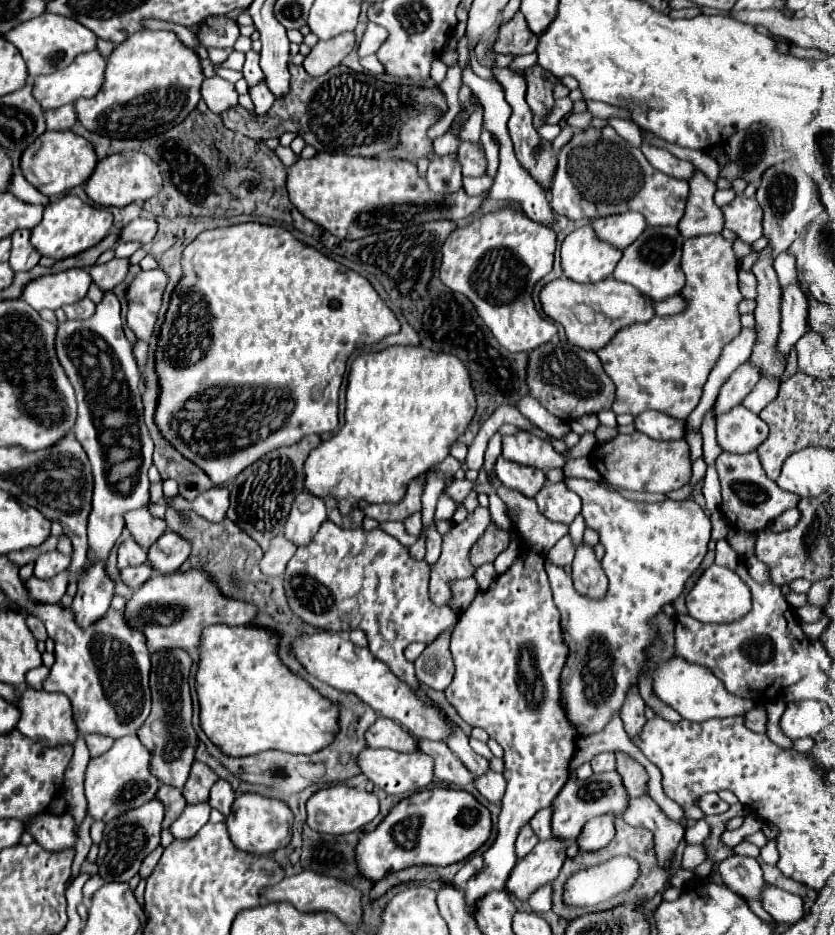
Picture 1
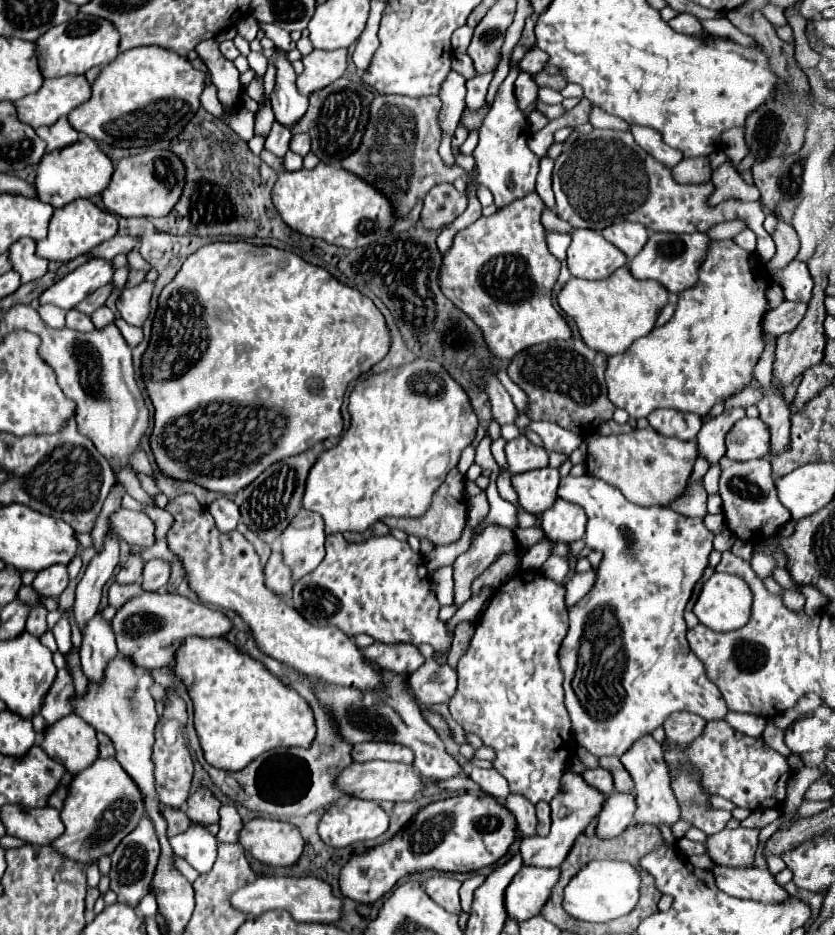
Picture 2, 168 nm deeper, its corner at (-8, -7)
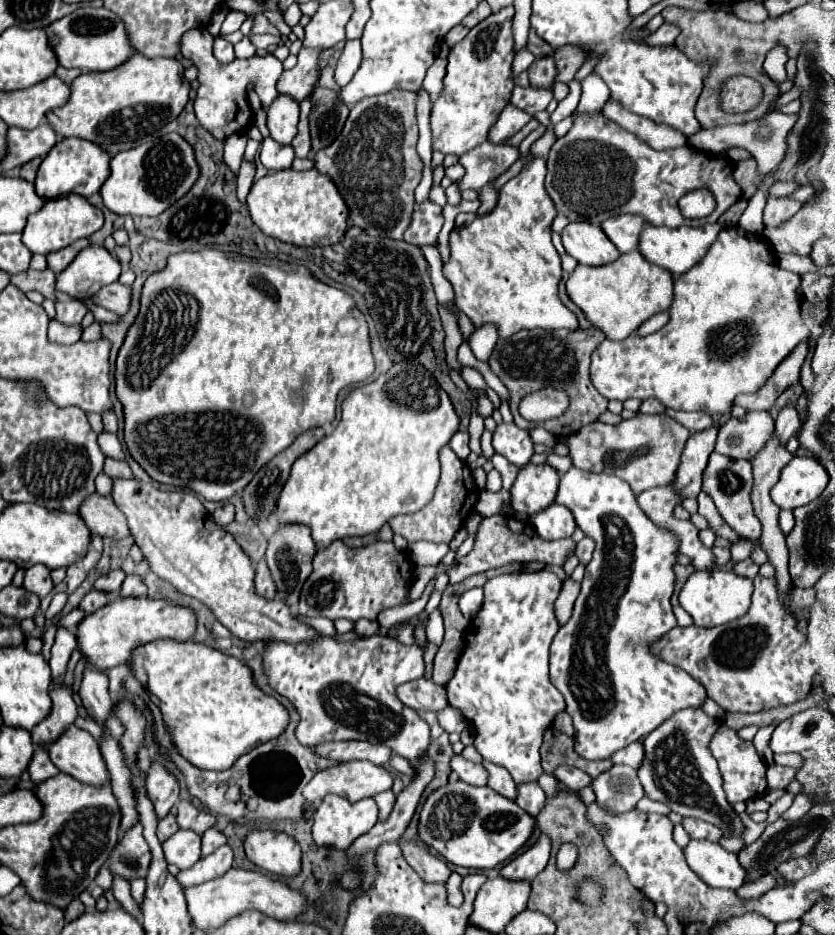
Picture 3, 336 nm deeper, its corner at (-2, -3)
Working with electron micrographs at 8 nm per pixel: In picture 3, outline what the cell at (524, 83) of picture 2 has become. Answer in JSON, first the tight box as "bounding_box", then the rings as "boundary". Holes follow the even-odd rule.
{"bounding_box":[512,48,534,78],"boundary":[[[526,48],[524,50],[520,50],[518,54],[516,54],[516,58],[514,58],[514,64],[512,64],[512,76],[516,78],[520,72],[524,72],[524,70],[528,70],[528,66],[534,62],[534,54],[530,54]]]}

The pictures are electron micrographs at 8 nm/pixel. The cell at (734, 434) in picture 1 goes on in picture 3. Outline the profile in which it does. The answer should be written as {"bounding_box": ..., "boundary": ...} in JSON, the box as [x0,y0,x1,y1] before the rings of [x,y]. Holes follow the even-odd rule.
{"bounding_box":[716,412,774,460],"boundary":[[[748,412],[744,418],[730,418],[722,424],[716,440],[716,452],[728,458],[752,460],[774,430],[768,412]]]}

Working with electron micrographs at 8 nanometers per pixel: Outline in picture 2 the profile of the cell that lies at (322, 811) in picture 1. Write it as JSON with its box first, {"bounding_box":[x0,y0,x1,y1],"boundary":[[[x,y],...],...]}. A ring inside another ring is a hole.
{"bounding_box":[318,798,388,848],"boundary":[[[350,798],[344,806],[332,806],[324,812],[318,834],[332,848],[346,848],[354,842],[366,842],[388,830],[388,814],[378,802]]]}

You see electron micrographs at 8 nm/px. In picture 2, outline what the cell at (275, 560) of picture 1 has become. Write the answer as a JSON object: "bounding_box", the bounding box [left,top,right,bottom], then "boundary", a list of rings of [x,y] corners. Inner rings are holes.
{"bounding_box":[264,548,292,594],"boundary":[[[276,548],[272,550],[272,556],[264,566],[264,584],[274,594],[288,594],[292,590],[290,570],[286,570],[286,564],[282,562],[282,554]]]}

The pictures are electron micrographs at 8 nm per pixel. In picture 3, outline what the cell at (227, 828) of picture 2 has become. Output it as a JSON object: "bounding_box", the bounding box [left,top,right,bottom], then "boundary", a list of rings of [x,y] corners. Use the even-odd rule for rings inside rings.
{"bounding_box":[202,826,226,856],"boundary":[[[212,826],[208,828],[204,834],[202,834],[202,856],[208,856],[212,854],[218,846],[226,844],[226,836],[220,832],[218,826]]]}

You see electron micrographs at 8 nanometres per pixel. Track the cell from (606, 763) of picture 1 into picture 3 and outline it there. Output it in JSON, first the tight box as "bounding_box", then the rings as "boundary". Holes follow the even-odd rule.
{"bounding_box":[554,766,592,792],"boundary":[[[558,766],[556,772],[554,772],[554,776],[556,776],[566,788],[570,788],[570,790],[574,790],[574,792],[582,790],[584,786],[590,786],[590,782],[592,782],[592,778],[590,778],[584,770],[574,768],[574,766]]]}

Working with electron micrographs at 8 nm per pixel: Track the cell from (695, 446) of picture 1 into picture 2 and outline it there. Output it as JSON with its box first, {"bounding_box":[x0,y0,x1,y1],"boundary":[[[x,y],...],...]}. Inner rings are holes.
{"bounding_box":[670,482,706,518],"boundary":[[[698,482],[698,486],[692,486],[692,490],[686,498],[678,498],[678,502],[672,502],[670,508],[682,516],[702,518],[706,514],[706,490],[704,490],[702,482]]]}

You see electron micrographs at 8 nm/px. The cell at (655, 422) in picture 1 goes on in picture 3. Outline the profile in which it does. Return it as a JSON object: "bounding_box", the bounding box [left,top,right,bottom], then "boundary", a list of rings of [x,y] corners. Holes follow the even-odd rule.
{"bounding_box":[640,398,666,414],"boundary":[[[648,398],[648,400],[642,402],[640,412],[642,412],[642,414],[664,414],[666,408],[664,408],[664,404],[662,404],[660,400],[656,400],[656,398]]]}

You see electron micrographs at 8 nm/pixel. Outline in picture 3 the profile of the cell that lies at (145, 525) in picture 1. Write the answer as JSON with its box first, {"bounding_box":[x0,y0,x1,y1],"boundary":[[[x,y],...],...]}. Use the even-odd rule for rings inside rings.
{"bounding_box":[80,494,130,540],"boundary":[[[100,494],[88,496],[80,506],[80,516],[88,530],[100,534],[102,538],[108,536],[112,540],[122,540],[130,536],[126,518],[120,514],[120,508],[112,502],[112,498],[104,498]]]}

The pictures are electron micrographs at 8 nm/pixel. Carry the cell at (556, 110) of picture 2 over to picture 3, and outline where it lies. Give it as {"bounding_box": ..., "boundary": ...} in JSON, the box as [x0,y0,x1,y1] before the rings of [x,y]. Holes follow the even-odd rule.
{"bounding_box":[512,88,554,116],"boundary":[[[514,88],[512,92],[512,104],[518,106],[520,110],[528,112],[530,116],[534,116],[540,110],[546,110],[546,106],[550,104],[554,96],[548,90],[530,90],[530,88]]]}

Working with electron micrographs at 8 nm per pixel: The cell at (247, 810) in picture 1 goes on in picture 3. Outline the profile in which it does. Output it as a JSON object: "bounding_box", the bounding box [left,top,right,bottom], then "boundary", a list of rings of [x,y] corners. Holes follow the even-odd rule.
{"bounding_box":[244,830,300,876],"boundary":[[[252,830],[244,838],[244,850],[250,862],[276,876],[296,876],[300,872],[300,846],[284,832]]]}

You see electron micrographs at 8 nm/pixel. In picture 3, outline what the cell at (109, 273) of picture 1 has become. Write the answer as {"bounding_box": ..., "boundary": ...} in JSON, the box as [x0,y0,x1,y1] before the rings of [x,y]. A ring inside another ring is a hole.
{"bounding_box":[56,298,88,324],"boundary":[[[58,298],[56,300],[56,320],[64,322],[64,324],[82,322],[86,312],[88,312],[88,308],[82,300],[74,300],[74,298]]]}

